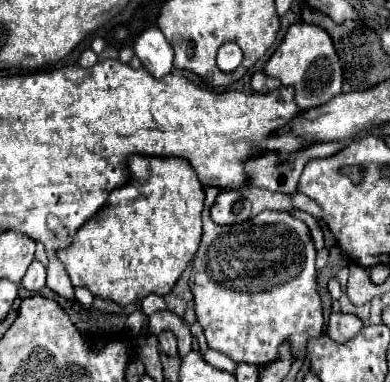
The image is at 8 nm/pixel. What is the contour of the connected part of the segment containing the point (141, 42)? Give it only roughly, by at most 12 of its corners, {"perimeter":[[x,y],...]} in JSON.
{"perimeter":[[158,27],[134,42],[134,53],[156,77],[172,71],[174,51]]}

